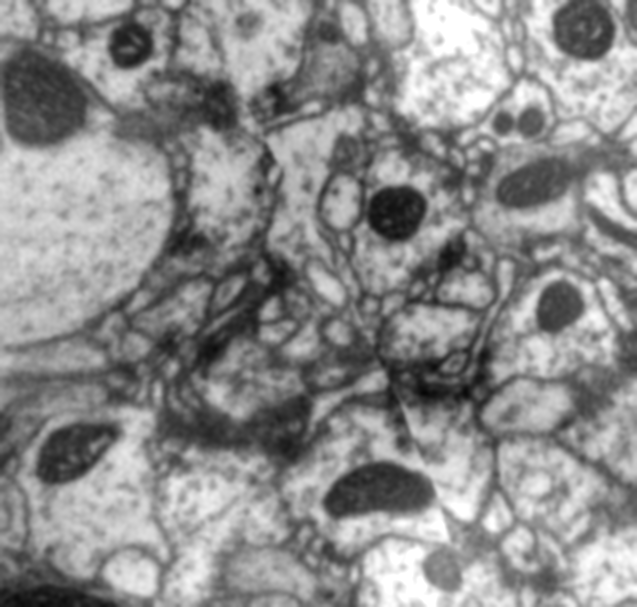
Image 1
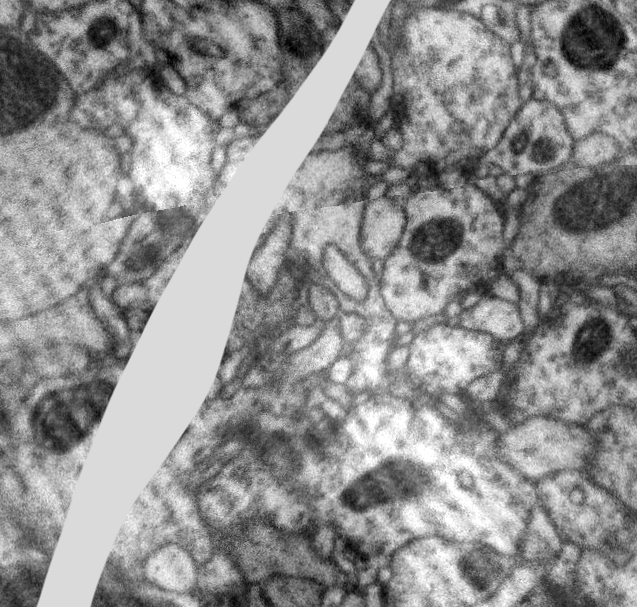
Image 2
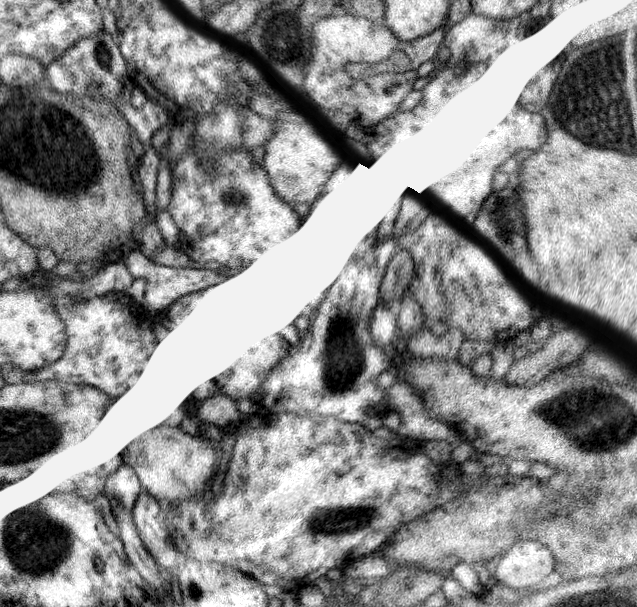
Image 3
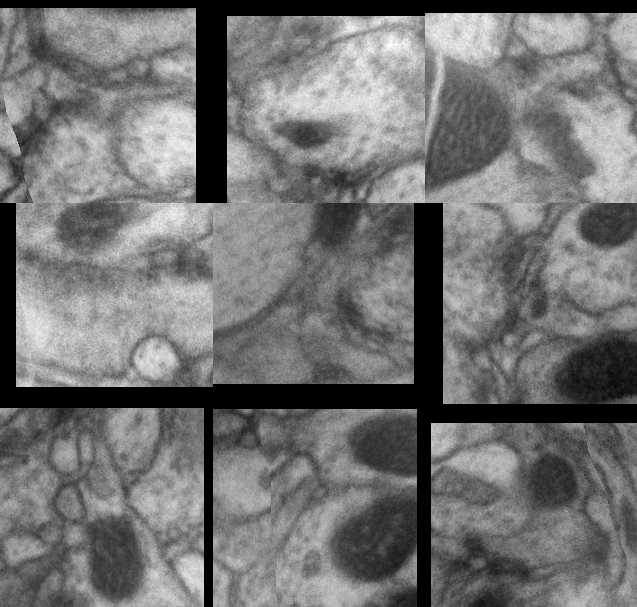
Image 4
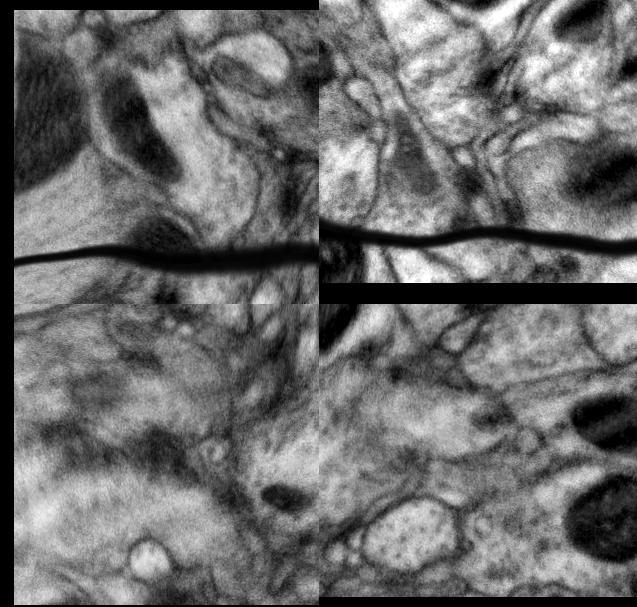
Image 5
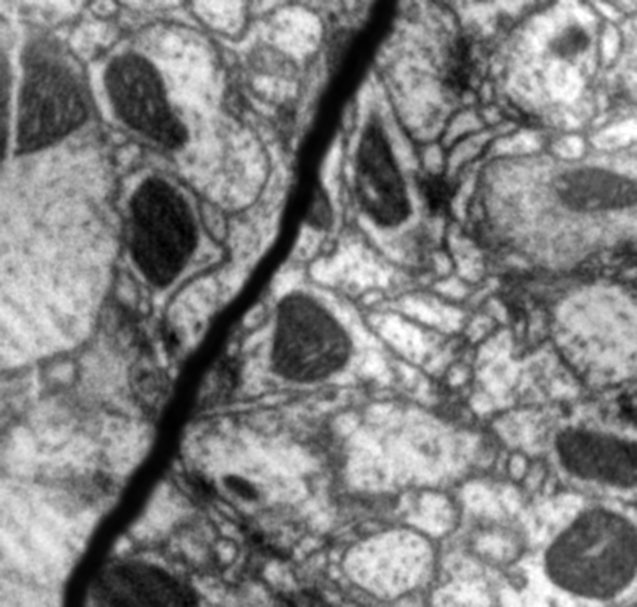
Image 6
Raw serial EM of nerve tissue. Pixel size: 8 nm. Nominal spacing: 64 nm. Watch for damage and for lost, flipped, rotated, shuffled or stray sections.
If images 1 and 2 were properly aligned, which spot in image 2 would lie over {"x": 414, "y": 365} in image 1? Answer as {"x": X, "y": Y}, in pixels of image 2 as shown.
{"x": 438, "y": 388}

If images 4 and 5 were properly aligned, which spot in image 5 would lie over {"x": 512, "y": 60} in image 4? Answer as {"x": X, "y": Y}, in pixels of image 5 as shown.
{"x": 87, "y": 28}

